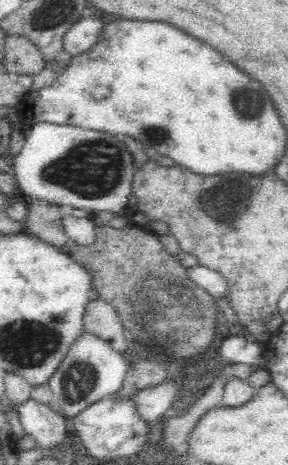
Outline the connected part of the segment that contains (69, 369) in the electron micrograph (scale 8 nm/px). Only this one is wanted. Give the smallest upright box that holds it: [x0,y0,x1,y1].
[49,333,129,419]

